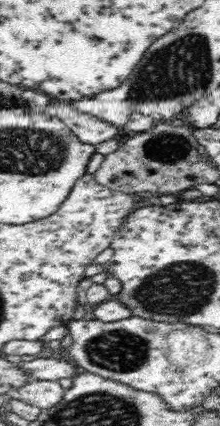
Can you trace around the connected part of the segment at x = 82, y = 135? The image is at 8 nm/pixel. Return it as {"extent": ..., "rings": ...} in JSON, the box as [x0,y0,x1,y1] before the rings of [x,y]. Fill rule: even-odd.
{"extent":[46,101,124,145],"rings":[[[50,101],[46,105],[46,111],[50,115],[58,116],[76,134],[80,143],[86,145],[98,145],[106,139],[112,139],[124,133],[123,130],[114,127],[114,124],[80,114],[70,106],[69,102]]]}

